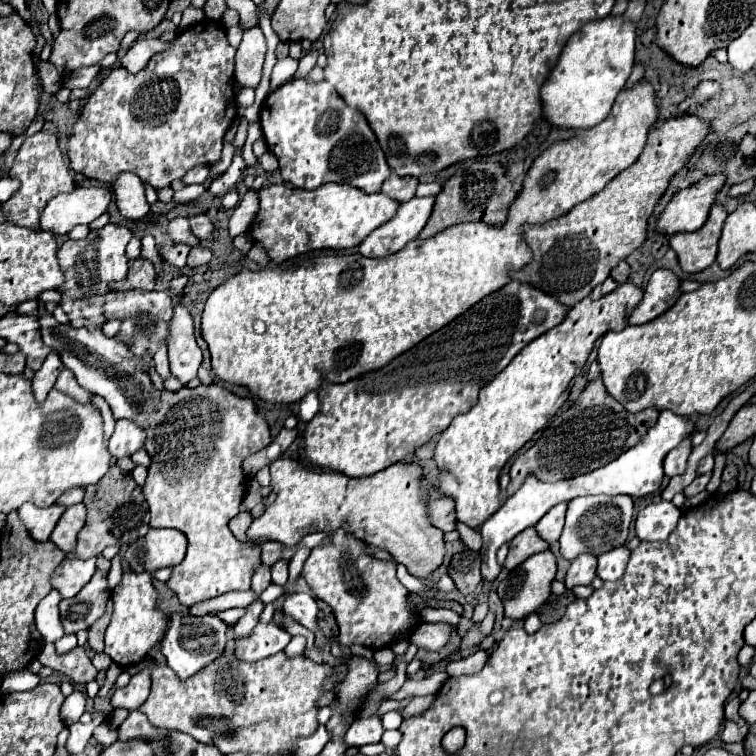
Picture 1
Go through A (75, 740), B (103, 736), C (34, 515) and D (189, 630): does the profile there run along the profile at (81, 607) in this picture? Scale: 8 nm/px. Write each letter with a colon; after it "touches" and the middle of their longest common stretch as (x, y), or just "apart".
A: apart
B: apart
C: apart
D: apart

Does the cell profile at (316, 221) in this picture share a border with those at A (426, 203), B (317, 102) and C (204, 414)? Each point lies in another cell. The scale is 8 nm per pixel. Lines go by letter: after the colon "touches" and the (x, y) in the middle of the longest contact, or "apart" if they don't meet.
A: touches (381, 225)
B: touches (330, 183)
C: apart

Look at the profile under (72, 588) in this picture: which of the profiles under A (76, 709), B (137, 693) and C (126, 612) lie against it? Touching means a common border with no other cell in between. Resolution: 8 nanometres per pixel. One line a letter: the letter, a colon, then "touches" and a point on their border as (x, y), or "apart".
A: apart
B: apart
C: apart

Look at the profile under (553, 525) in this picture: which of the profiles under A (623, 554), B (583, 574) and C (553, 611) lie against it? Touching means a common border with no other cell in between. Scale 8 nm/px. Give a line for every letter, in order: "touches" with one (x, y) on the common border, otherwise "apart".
A: apart
B: apart
C: apart

